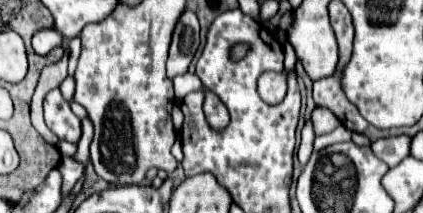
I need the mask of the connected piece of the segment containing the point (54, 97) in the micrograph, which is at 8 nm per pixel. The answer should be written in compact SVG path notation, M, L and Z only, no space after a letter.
M53 88L43 102L45 108L45 124L61 138L69 142L79 142L81 138L81 122L71 112L69 102L63 98L59 88Z

